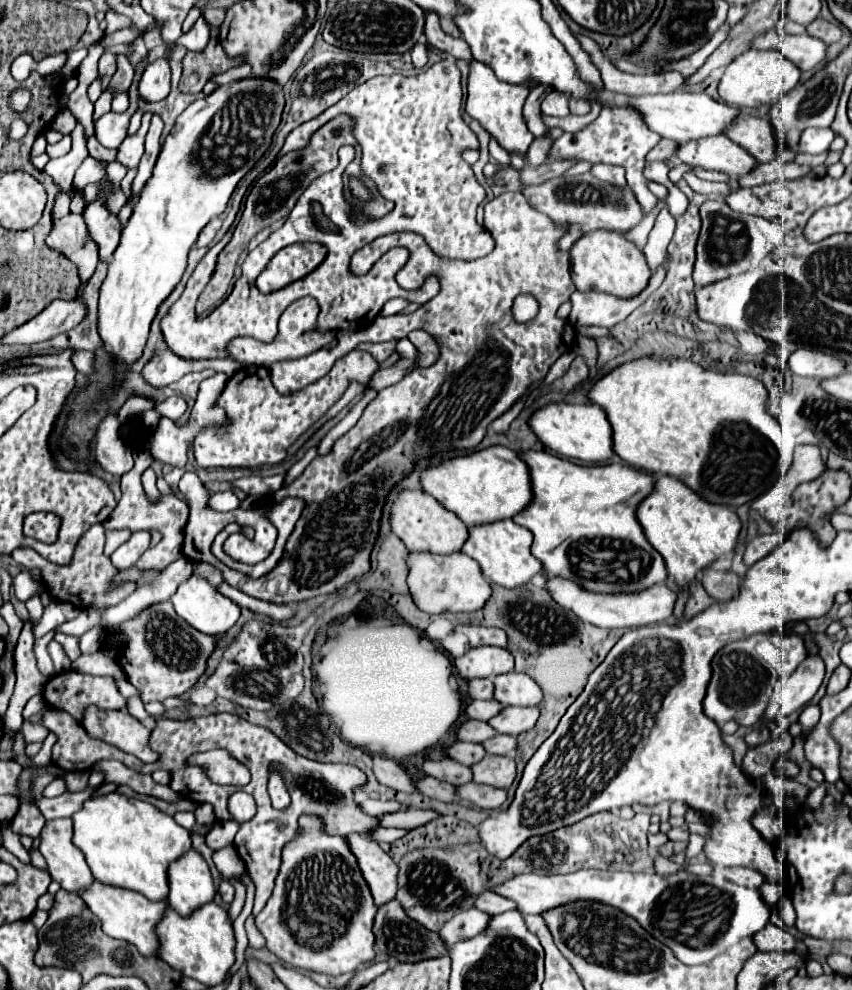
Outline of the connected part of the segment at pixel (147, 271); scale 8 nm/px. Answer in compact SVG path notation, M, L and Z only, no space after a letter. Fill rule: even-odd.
M247 76L231 82L229 86L219 86L213 94L195 100L177 118L173 130L161 146L153 176L147 180L131 218L121 232L121 242L109 260L109 272L101 286L99 334L105 346L109 346L107 350L117 358L119 366L127 366L141 356L151 320L155 318L159 304L181 280L187 266L187 254L197 242L199 232L211 218L223 214L239 180L271 146L283 108L285 90L281 84L269 78ZM215 118L227 120L221 128L225 130L225 140L229 142L225 144L225 150L229 154L237 154L237 162L233 160L233 170L213 178L207 174L199 154L201 140L213 130Z

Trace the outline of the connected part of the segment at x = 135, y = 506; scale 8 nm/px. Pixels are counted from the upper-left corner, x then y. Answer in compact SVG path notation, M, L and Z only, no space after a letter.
M137 464L121 476L121 490L123 490L123 498L119 500L117 508L109 514L109 518L105 520L105 524L109 524L109 528L129 528L129 530L157 530L161 532L161 542L151 548L143 558L141 558L141 568L161 568L165 570L171 562L175 562L177 558L183 556L181 552L181 544L183 544L183 528L187 524L187 516L189 516L189 506L185 504L185 500L181 500L179 496L171 494L171 496L161 496L157 504L151 504L145 498L145 492L141 486L137 486Z

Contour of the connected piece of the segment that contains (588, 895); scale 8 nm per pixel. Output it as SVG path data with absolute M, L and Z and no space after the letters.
M579 870L573 874L519 874L509 882L497 886L493 892L511 898L517 902L521 914L543 914L545 910L553 910L557 906L565 906L577 900L591 900L609 904L631 918L635 918L649 934L653 934L659 942L669 946L675 956L683 964L699 964L709 962L725 948L737 944L745 936L753 936L769 924L769 906L761 900L757 890L737 886L733 882L715 880L707 876L693 876L687 872L679 872L673 876L659 876L659 874L631 874L631 872L603 872L603 870Z

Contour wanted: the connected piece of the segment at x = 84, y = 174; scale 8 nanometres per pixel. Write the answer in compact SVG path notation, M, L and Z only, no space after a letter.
M87 158L79 170L75 172L75 180L73 180L73 188L77 190L83 190L87 184L93 184L93 182L99 182L101 178L105 176L105 170L97 164L95 158Z

